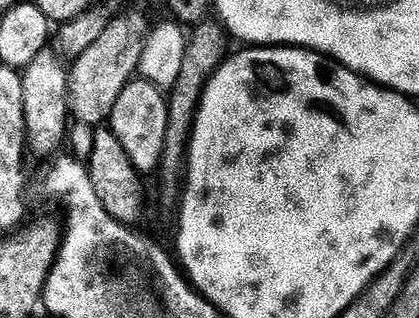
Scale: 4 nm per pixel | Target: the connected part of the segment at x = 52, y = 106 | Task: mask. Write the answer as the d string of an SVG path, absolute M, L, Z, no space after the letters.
M46 47L37 53L37 57L23 69L21 75L26 148L31 155L43 157L55 152L65 137L70 116L67 105L68 72L59 69L60 63L63 61L58 52Z

